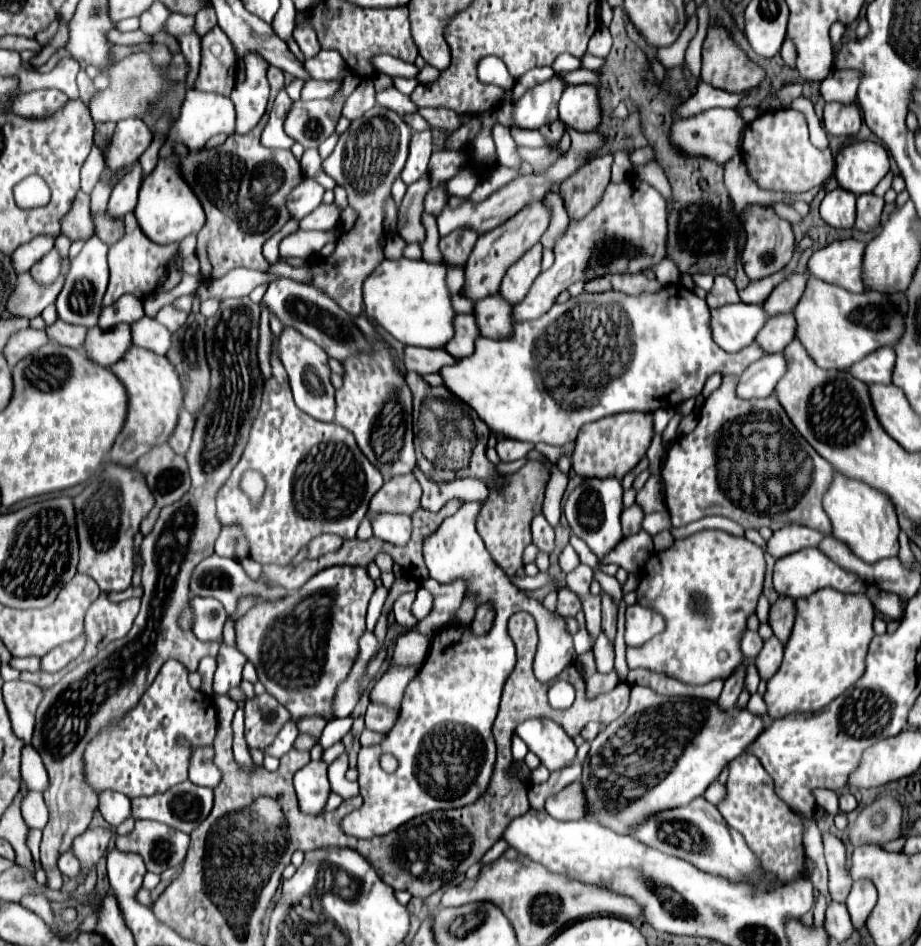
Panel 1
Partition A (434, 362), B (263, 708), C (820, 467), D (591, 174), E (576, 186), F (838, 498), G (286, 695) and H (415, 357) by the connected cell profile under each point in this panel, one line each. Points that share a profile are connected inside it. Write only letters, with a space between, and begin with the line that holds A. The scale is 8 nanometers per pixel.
A H
B
C
D E
F
G

